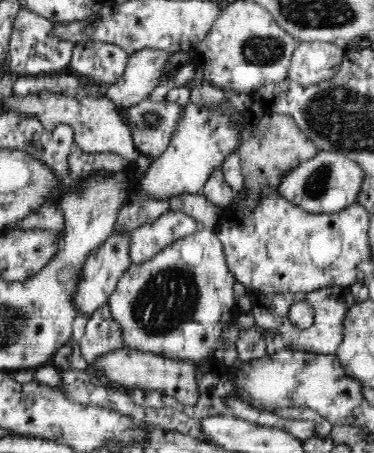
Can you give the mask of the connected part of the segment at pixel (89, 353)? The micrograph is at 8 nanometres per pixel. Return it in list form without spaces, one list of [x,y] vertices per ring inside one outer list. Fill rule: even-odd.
[[[109,303],[102,304],[90,316],[80,339],[80,350],[88,364],[93,364],[107,352],[125,347],[121,323],[113,319]]]

